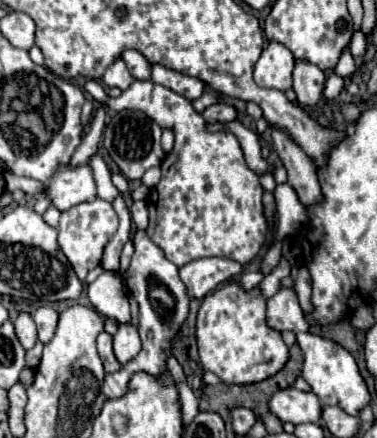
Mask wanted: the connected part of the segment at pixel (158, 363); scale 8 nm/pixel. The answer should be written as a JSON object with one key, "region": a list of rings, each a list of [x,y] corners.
{"region":[[[138,230],[134,234],[134,256],[130,260],[130,266],[124,274],[124,284],[128,292],[136,298],[140,312],[138,312],[138,334],[142,338],[142,350],[128,362],[124,364],[118,372],[106,374],[102,392],[106,398],[120,398],[128,392],[128,382],[136,372],[146,372],[150,376],[160,378],[164,372],[168,372],[166,360],[172,356],[172,342],[178,336],[184,320],[188,318],[190,312],[190,296],[186,292],[184,282],[178,276],[178,266],[170,262],[162,248],[158,248],[144,230]]]}

